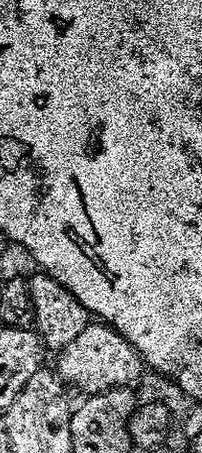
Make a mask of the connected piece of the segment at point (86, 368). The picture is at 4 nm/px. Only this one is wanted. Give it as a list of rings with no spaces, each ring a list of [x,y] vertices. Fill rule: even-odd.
[[[89,322],[86,330],[82,330],[82,334],[78,334],[78,338],[70,342],[70,346],[59,349],[57,356],[60,357],[54,365],[56,375],[65,385],[73,389],[81,388],[81,393],[84,394],[131,385],[131,380],[138,379],[146,372],[145,362],[138,350],[134,350],[134,346],[130,346],[130,342],[122,338],[122,334],[118,334],[109,324],[103,322]]]

